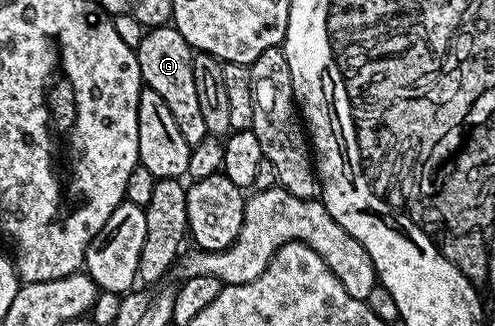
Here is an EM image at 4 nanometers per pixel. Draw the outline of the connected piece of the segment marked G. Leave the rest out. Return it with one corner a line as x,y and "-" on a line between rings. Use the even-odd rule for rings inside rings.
166,25
148,28
143,41
135,50
142,84
155,89
155,93
163,97
163,102
167,104
170,113
175,116
175,121
179,124
179,133
183,133
183,141
187,141
190,148
199,145
209,135
209,130
203,121
203,113
199,110
199,97
195,93
193,48
179,34
176,27

